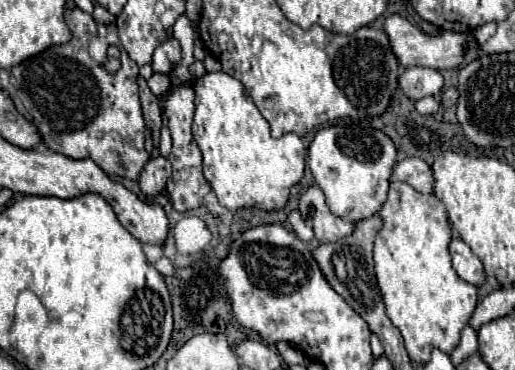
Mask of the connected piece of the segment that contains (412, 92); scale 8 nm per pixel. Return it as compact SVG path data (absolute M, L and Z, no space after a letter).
M407 67L399 77L399 87L409 99L423 99L427 95L437 95L445 85L441 71L429 67Z

